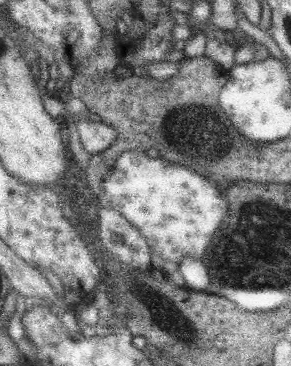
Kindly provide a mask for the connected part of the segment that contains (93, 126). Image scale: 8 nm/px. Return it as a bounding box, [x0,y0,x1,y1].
[77,119,117,155]

